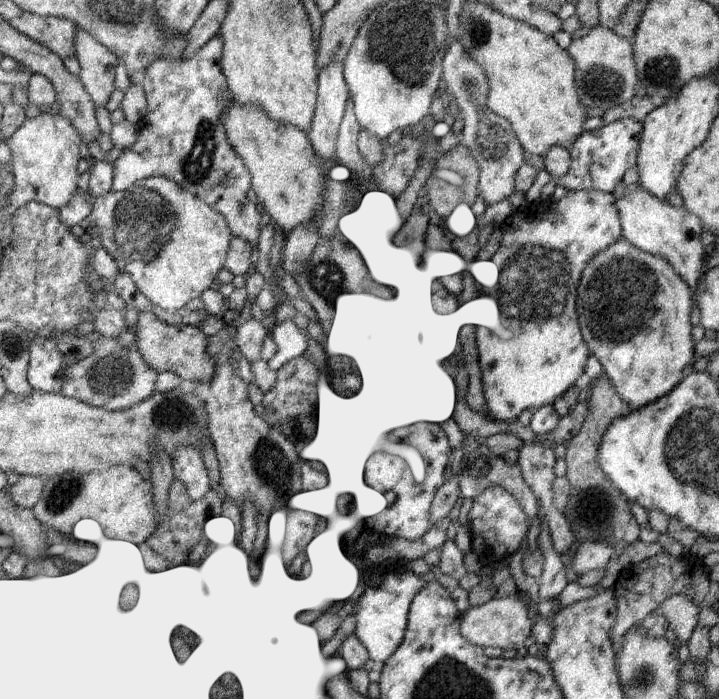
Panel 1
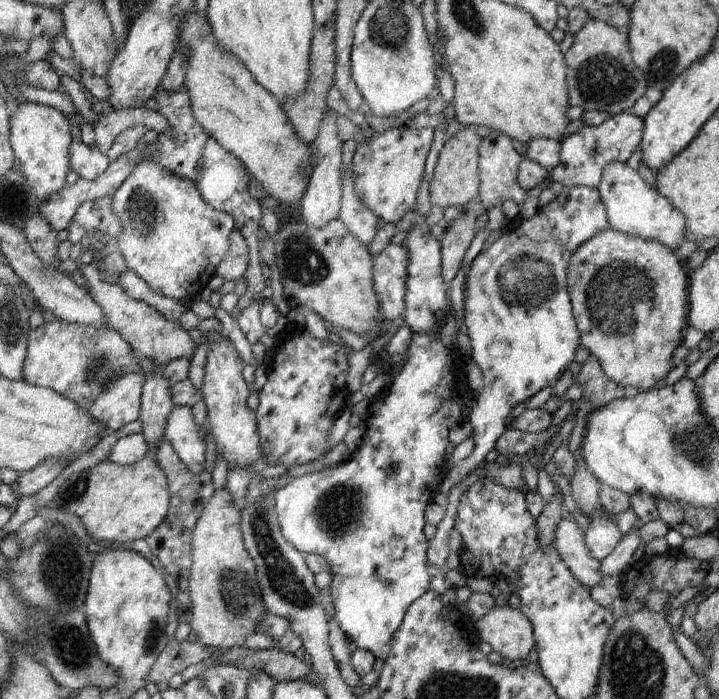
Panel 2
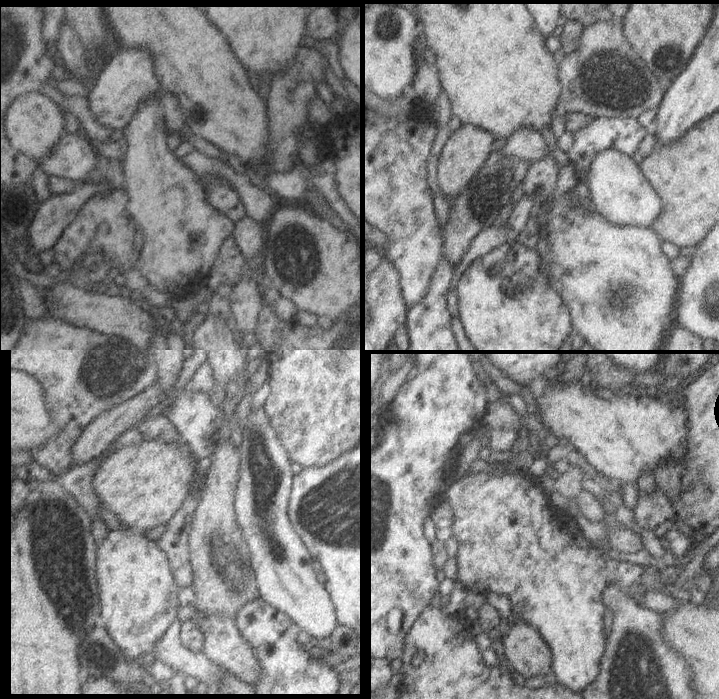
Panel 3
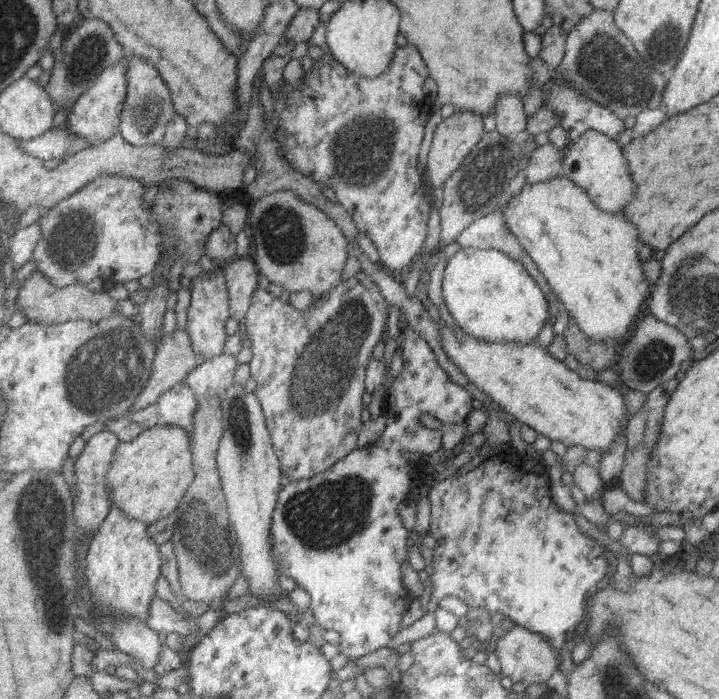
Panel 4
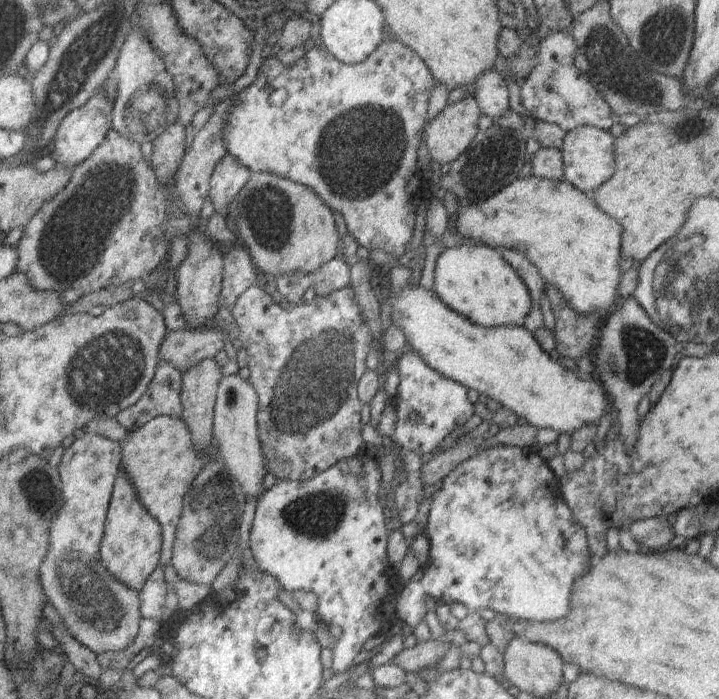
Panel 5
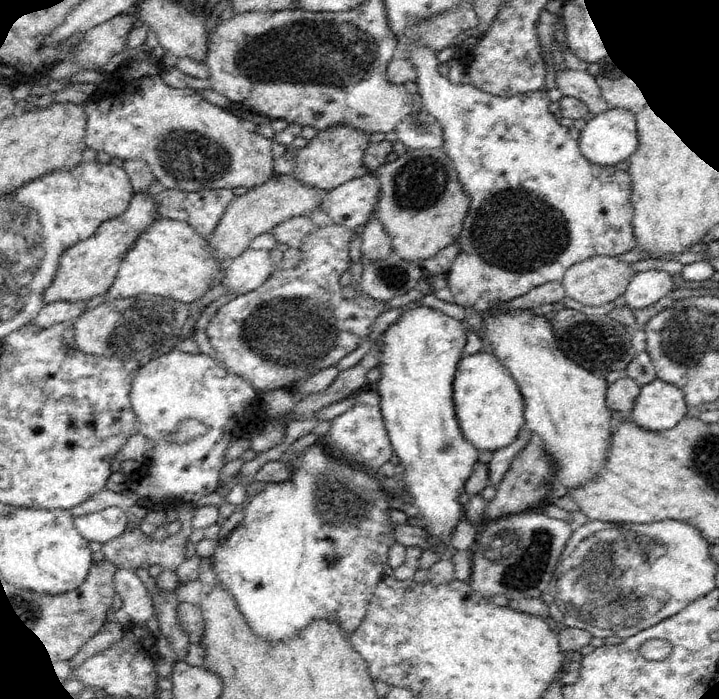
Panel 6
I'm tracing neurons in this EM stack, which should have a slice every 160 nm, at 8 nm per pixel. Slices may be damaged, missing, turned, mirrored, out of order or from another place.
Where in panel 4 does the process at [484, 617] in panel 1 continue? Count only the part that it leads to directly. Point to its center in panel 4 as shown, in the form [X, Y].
[526, 657]

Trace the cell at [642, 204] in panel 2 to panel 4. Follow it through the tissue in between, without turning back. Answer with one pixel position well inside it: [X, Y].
[595, 163]

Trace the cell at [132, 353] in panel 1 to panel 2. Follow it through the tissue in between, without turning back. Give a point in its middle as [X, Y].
[120, 403]

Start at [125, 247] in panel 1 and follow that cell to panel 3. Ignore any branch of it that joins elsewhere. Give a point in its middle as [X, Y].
[182, 233]

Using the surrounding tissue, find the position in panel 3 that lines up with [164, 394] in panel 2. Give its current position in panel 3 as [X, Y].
[175, 389]

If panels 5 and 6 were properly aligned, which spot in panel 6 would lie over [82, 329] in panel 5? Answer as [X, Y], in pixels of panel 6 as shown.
[210, 115]

